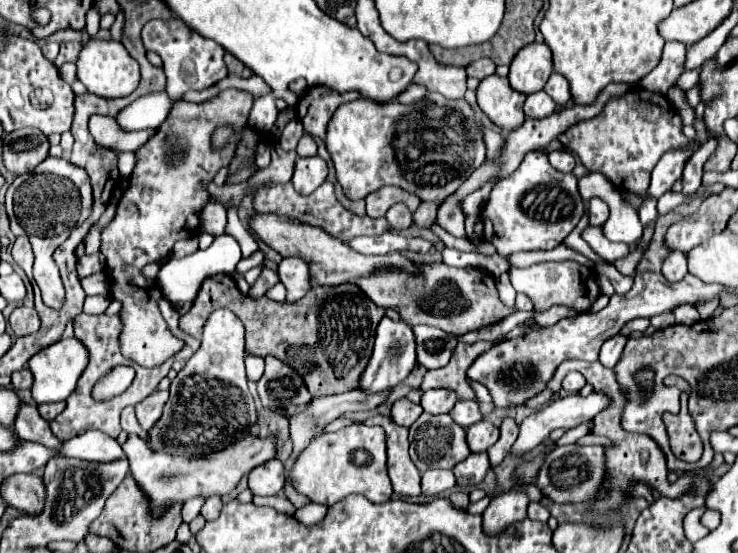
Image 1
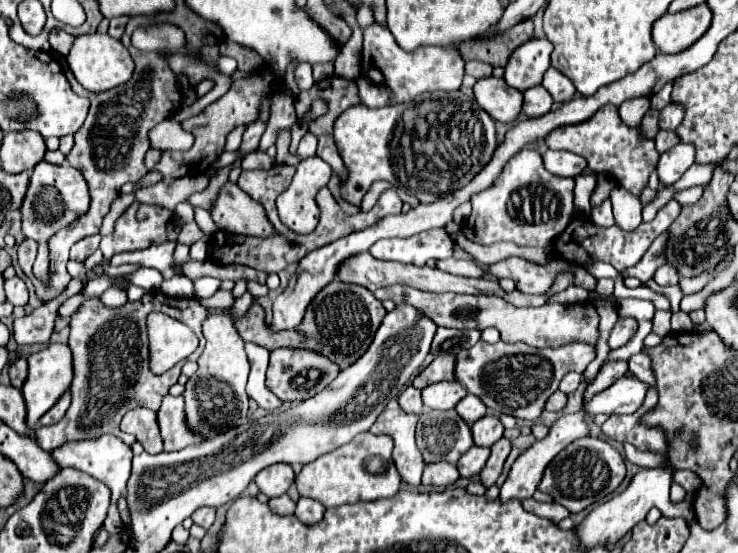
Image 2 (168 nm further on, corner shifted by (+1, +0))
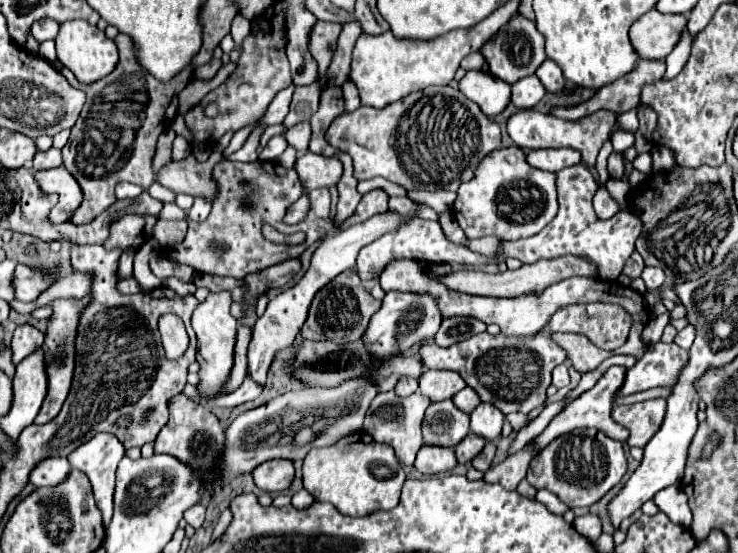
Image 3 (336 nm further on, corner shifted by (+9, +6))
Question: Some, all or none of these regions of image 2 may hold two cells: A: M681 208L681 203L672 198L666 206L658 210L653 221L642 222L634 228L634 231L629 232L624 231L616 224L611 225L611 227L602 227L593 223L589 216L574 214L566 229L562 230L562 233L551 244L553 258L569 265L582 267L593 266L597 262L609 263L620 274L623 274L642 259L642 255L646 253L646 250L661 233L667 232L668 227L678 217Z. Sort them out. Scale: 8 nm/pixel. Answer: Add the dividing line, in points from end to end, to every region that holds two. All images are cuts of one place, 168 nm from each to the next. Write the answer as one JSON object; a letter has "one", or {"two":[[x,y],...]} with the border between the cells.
{"A":"one"}

